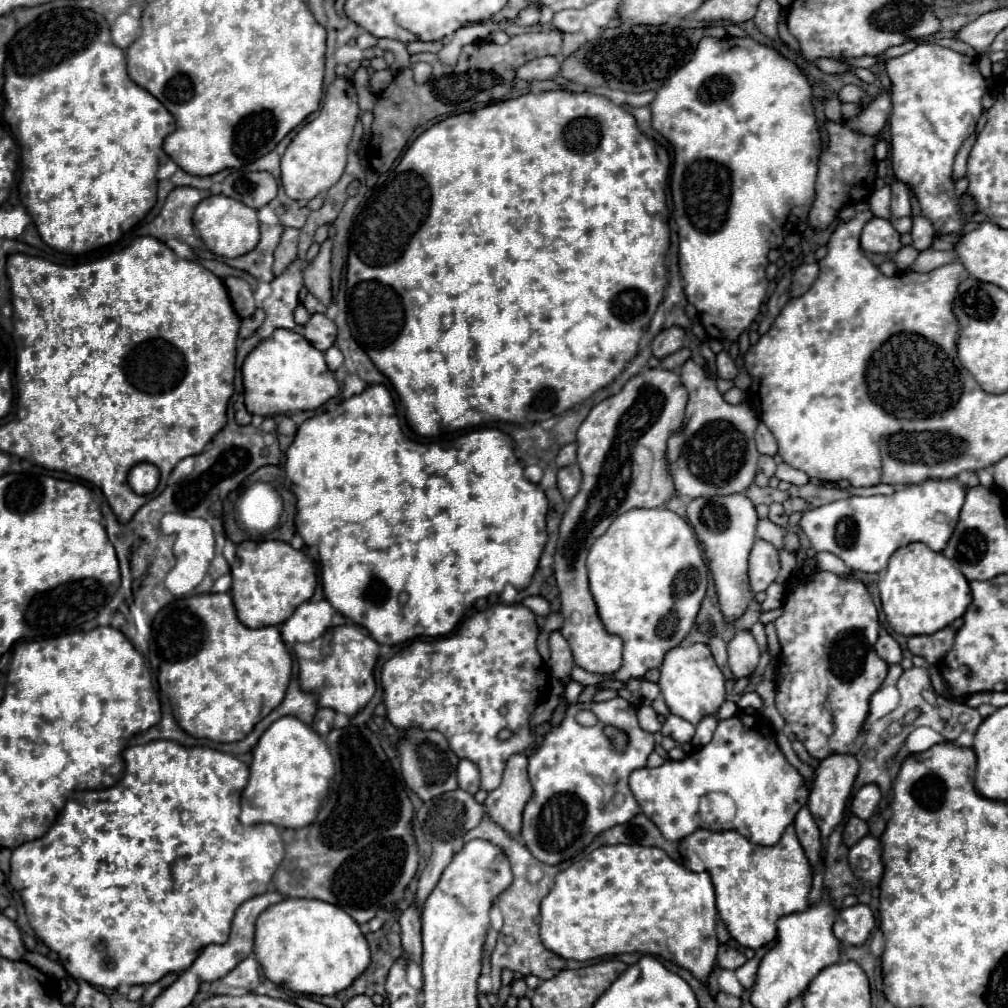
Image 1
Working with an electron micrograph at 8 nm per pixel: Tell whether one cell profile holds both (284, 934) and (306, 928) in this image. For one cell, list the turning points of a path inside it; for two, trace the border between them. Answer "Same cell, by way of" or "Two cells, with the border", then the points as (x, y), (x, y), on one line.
Same cell, by way of (294, 917)

